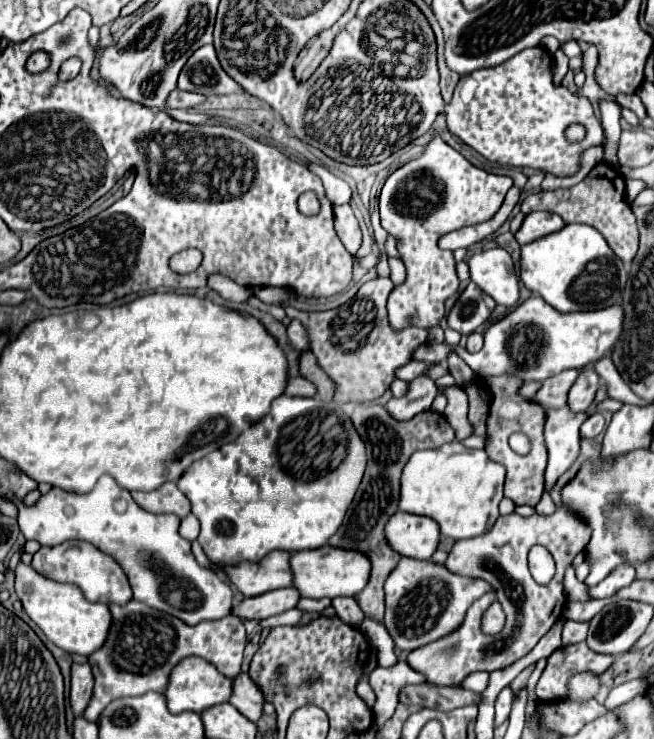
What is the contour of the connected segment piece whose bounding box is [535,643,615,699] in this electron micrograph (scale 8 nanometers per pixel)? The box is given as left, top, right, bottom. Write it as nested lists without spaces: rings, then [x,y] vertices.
[[[577,643],[577,645],[567,645],[567,647],[559,647],[557,651],[553,651],[549,657],[547,657],[547,665],[535,685],[535,693],[549,693],[549,699],[563,699],[567,695],[567,677],[571,677],[571,673],[577,673],[577,671],[595,671],[595,673],[603,673],[605,669],[609,669],[613,665],[615,657],[613,655],[599,655],[595,651],[591,651],[587,647],[587,643]]]

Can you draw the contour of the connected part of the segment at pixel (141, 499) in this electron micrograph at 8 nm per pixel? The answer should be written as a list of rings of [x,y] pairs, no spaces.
[[[173,481],[163,483],[159,489],[143,493],[143,491],[131,491],[131,497],[139,507],[151,513],[173,513],[177,517],[185,517],[191,513],[191,505],[187,497],[177,489]]]

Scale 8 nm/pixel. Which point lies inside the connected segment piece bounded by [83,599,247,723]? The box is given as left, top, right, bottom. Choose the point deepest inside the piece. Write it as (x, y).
(144, 645)

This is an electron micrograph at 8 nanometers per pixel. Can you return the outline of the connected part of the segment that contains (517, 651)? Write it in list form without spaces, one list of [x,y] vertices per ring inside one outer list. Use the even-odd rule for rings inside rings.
[[[557,507],[557,511],[549,517],[543,517],[543,515],[531,515],[531,517],[523,517],[523,515],[517,515],[517,513],[511,513],[511,515],[501,515],[499,521],[495,523],[495,529],[491,529],[491,533],[485,533],[483,537],[475,537],[475,539],[463,539],[463,541],[457,541],[445,561],[447,569],[451,569],[453,573],[461,573],[465,577],[479,577],[479,579],[485,579],[487,583],[491,583],[493,591],[479,597],[473,605],[467,611],[467,617],[463,621],[463,625],[451,633],[451,637],[443,637],[443,641],[435,641],[431,645],[423,645],[415,651],[409,653],[407,657],[407,663],[415,669],[415,671],[421,671],[425,673],[427,681],[431,683],[437,683],[437,685],[459,685],[469,673],[475,673],[477,671],[495,671],[495,669],[501,669],[501,667],[507,667],[511,665],[513,661],[517,661],[519,657],[523,657],[525,653],[529,653],[537,641],[551,629],[551,625],[563,617],[563,607],[565,607],[565,591],[563,591],[563,575],[565,575],[565,569],[571,565],[571,561],[575,559],[577,553],[581,553],[583,545],[587,545],[587,537],[589,537],[589,529],[587,525],[583,525],[583,521],[579,521],[579,517],[575,517],[575,513],[571,513],[569,509],[561,509]],[[533,545],[543,545],[549,549],[549,553],[553,555],[555,563],[557,563],[557,573],[555,577],[551,579],[551,583],[547,585],[539,585],[535,583],[535,579],[531,577],[529,573],[529,561],[527,561],[527,553]],[[493,601],[499,601],[503,605],[503,611],[507,615],[507,623],[505,623],[505,629],[497,635],[483,635],[479,625],[481,625],[481,615],[483,611],[493,603]]]

